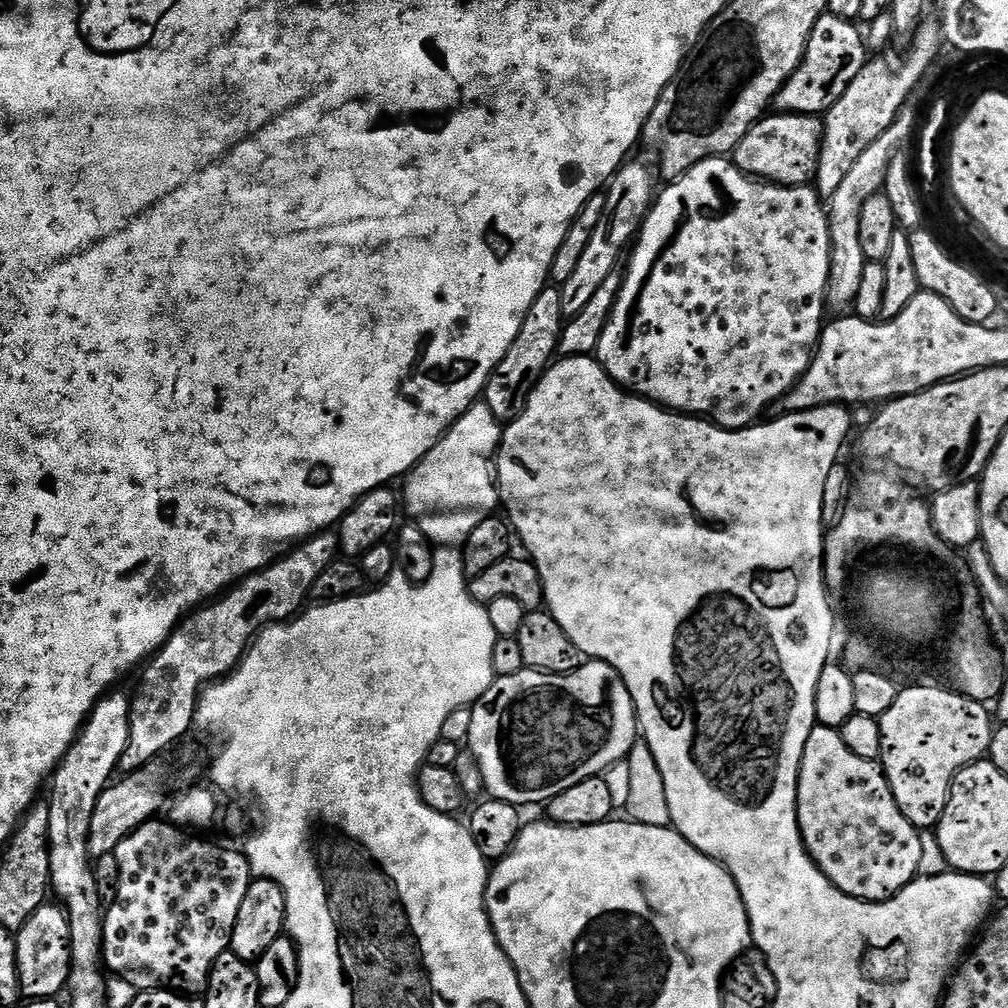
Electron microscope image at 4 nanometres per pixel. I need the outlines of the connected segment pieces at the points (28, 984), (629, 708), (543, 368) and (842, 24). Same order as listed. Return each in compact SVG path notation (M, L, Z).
M46 902L38 910L34 910L34 914L30 914L30 922L26 922L26 926L22 926L19 932L15 933L16 938L16 965L18 966L18 978L20 979L21 997L33 1000L50 1000L59 997L59 992L63 993L68 986L68 975L72 972L72 939L70 938L70 922L68 921L68 913L63 907L56 902Z
M589 659L572 672L567 672L565 676L559 676L553 672L533 672L531 670L510 674L509 676L497 676L492 681L492 685L486 690L486 694L482 694L482 698L471 705L471 709L472 721L470 722L470 734L466 744L482 770L487 795L493 800L505 800L517 806L540 803L540 805L543 805L545 802L554 799L558 794L562 794L562 790L570 790L570 786L578 786L578 782L588 780L591 776L604 774L604 771L611 764L616 764L619 760L624 760L631 754L636 740L638 744L636 707L630 698L630 690L626 686L626 682L618 674L618 670L614 670L614 666L610 666L601 660Z
M545 286L538 294L538 298L534 298L534 306L530 306L530 310L525 314L522 330L518 330L518 338L514 338L514 346L506 350L506 358L498 362L487 386L484 387L483 403L488 405L496 420L511 422L518 418L518 414L522 414L534 386L548 371L557 355L560 347L560 332L565 323L560 288Z
M825 12L818 18L808 39L804 59L794 70L794 74L780 87L774 108L777 113L793 116L820 116L846 94L850 82L858 78L862 66L870 59L870 51L865 44L865 33L856 29L857 25L846 18L838 18L833 12Z

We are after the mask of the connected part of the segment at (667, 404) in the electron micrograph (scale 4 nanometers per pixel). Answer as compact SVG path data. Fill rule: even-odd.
M712 156L709 160L698 162L684 176L680 176L677 180L671 181L667 185L668 189L664 193L655 197L651 210L648 211L648 216L640 225L640 231L630 248L630 255L627 257L628 268L624 272L624 281L622 282L622 290L618 294L618 298L612 307L610 318L606 322L606 330L602 330L602 338L598 342L594 353L595 359L600 361L600 364L608 371L610 379L616 381L621 388L644 397L646 400L652 401L654 404L659 404L662 408L667 408L674 412L683 412L685 416L698 416L705 420L711 420L720 428L729 430L739 430L747 428L759 421L760 416L767 408L771 409L777 400L782 399L793 386L801 380L806 374L806 370L812 365L812 357L816 350L816 345L820 343L820 333L826 323L826 301L828 299L828 275L830 274L830 230L828 229L828 209L825 201L822 199L815 187L805 186L803 188L783 188L781 184L770 184L761 182L751 176L747 176L742 170L738 170L731 159L723 156Z

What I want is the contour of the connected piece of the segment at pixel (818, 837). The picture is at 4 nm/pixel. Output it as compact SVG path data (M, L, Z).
M817 726L812 729L810 738L806 738L798 782L798 826L812 861L831 884L850 898L873 902L889 900L917 879L918 862L922 862L921 829L914 827L906 814L898 810L883 767L877 761L858 758L858 754L842 742L837 729Z

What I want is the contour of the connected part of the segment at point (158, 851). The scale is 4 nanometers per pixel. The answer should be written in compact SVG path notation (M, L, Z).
M149 822L136 828L126 837L122 845L124 852L124 869L120 872L120 889L116 892L116 901L107 905L104 913L104 966L112 976L121 976L130 986L140 992L153 990L171 990L181 994L200 994L208 987L208 979L212 973L214 962L222 958L222 954L232 947L234 922L238 922L238 910L246 899L246 890L254 879L252 867L248 864L247 855L243 851L235 852L232 848L223 848L220 844L211 844L208 840L199 840L199 835L185 830L171 822L156 824Z

